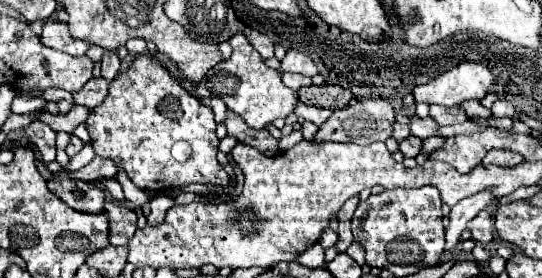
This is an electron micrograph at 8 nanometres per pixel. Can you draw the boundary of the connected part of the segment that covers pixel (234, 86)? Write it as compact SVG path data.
M235 34L231 38L233 54L229 60L217 64L209 74L205 74L205 82L197 84L199 96L219 96L229 110L245 118L251 128L263 128L277 118L287 118L295 106L299 104L297 92L287 88L281 82L281 70L267 68L263 58L253 50L243 34Z

